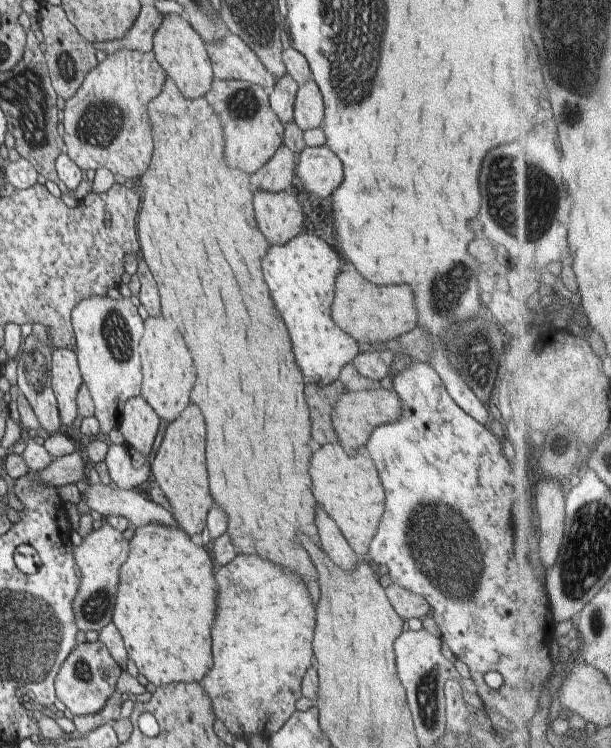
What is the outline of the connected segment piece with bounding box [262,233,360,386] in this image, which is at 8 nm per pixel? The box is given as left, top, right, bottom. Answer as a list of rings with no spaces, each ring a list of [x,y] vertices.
[[[302,233],[292,237],[284,246],[272,246],[262,260],[262,274],[270,286],[274,306],[278,308],[288,332],[296,362],[310,384],[332,384],[342,368],[352,362],[360,351],[352,336],[332,320],[334,278],[340,274],[340,258],[330,250],[328,240],[320,234]]]

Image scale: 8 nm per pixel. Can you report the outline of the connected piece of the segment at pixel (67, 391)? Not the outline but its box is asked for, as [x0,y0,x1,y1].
[51,348,82,429]

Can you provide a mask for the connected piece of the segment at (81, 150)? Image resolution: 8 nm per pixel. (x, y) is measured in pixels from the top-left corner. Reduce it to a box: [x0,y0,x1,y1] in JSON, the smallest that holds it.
[62,49,167,181]

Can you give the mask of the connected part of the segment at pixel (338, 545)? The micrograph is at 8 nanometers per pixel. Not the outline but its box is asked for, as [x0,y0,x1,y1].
[316,508,358,572]

